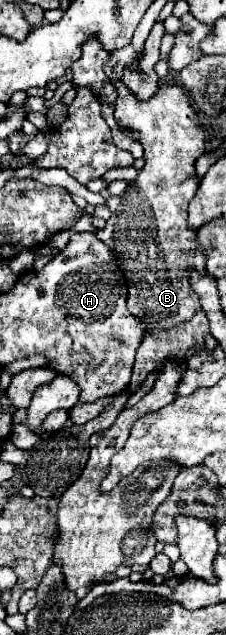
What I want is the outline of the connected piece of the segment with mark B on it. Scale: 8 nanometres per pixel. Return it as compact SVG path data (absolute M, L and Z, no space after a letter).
M120 79L114 81L114 87L118 91L116 121L122 129L140 133L146 163L120 197L106 201L112 217L104 229L96 229L96 235L124 267L130 299L144 303L146 313L140 315L140 321L146 325L146 335L162 333L192 319L200 307L188 285L188 269L192 265L192 269L204 271L206 257L200 253L196 231L188 227L188 203L200 183L194 163L204 153L204 133L184 87L158 83L158 91L148 101L140 101Z

